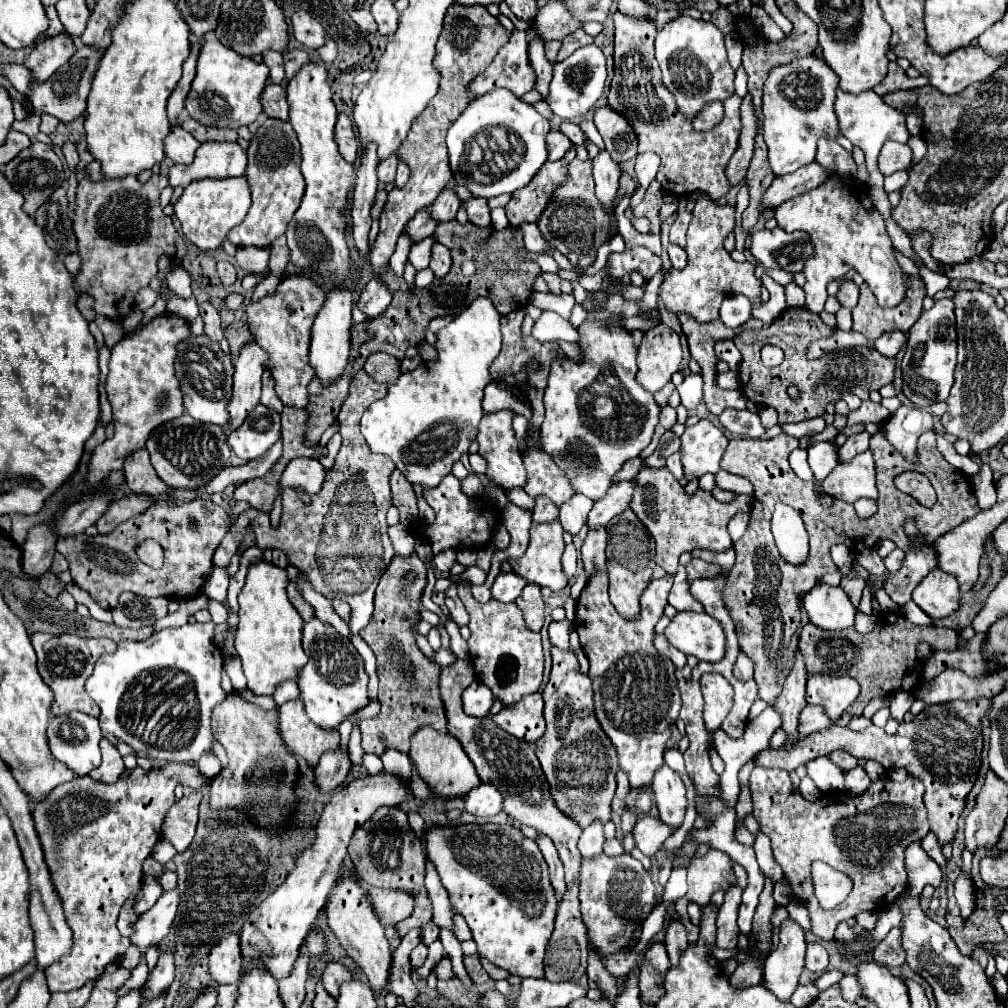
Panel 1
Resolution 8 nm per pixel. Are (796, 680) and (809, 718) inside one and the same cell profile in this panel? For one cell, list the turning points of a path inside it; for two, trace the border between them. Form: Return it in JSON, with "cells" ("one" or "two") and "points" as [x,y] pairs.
{"cells":"two","points":[[799,739],[799,716],[802,712],[802,709],[804,709],[804,707],[807,704]]}

